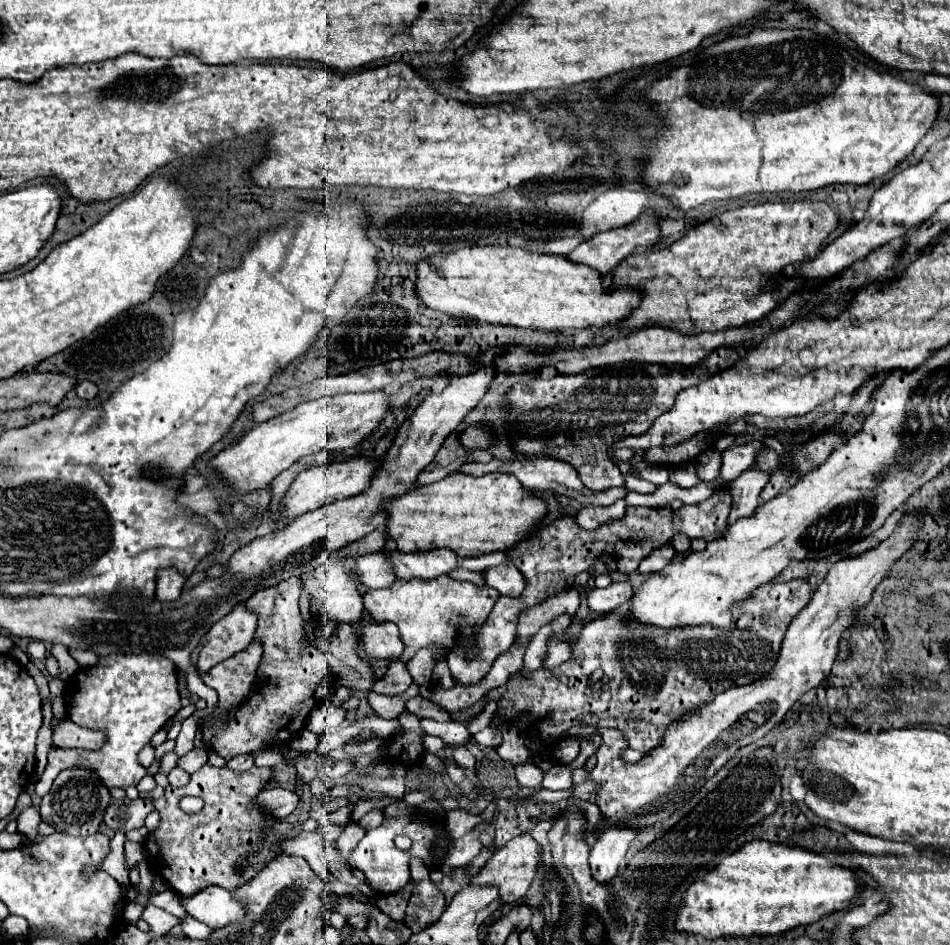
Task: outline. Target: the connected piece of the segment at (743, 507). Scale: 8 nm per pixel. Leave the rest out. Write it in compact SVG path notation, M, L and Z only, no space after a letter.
M755 464L751 468L747 468L745 472L741 472L731 484L731 498L733 498L733 508L731 508L731 516L729 516L729 524L743 518L743 516L751 516L755 512L755 508L759 506L759 492L763 490L763 486L769 482L769 474L761 468L757 468Z

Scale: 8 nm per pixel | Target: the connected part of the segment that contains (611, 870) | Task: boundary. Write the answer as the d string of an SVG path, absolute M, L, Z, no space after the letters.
M613 826L603 830L603 836L595 842L589 852L589 866L593 878L599 884L607 884L617 876L621 860L625 858L631 842L635 838L635 830L629 826Z

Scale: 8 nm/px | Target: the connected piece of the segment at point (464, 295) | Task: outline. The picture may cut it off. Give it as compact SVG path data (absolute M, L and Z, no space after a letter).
M485 246L485 248L463 248L449 254L437 252L427 260L417 262L417 280L415 280L415 296L433 310L467 316L481 322L503 324L503 326L519 326L533 330L561 330L561 328L599 328L609 322L619 322L631 314L631 308L639 304L639 292L623 286L613 294L605 294L601 286L599 272L591 272L587 266L571 264L565 256L555 254L539 254L529 252L525 248L501 248L501 246Z

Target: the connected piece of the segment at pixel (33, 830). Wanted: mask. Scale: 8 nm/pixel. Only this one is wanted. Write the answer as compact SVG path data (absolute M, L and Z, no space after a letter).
M33 806L17 816L17 830L21 834L25 834L29 838L29 842L41 842L43 840L43 836L39 836L39 824L41 824L41 816Z

